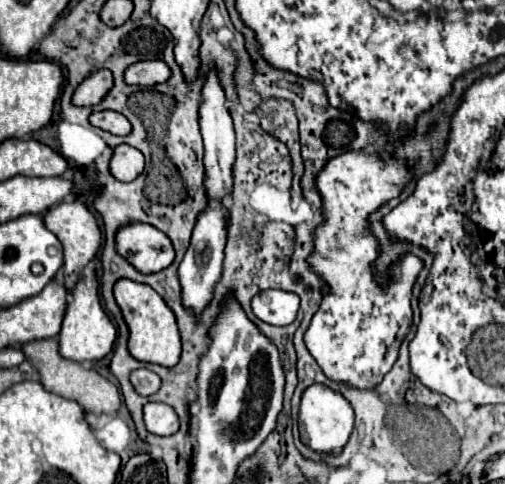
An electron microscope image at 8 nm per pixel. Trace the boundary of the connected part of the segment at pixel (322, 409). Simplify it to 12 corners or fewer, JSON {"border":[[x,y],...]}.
{"border":[[313,384],[299,410],[301,442],[341,454],[353,408],[339,392]]}

